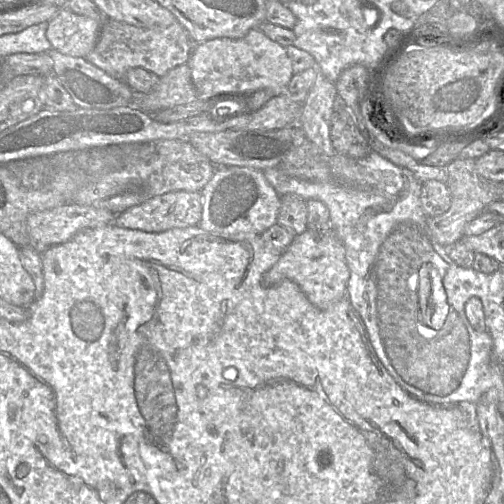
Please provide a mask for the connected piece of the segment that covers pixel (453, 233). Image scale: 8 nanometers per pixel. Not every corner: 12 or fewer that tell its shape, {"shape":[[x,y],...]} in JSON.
{"shape":[[475,159],[446,166],[450,207],[427,217],[435,240],[450,246],[500,198],[502,184],[475,171]]}

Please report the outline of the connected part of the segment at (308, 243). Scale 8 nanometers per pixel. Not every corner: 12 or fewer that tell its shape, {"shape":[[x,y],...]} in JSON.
{"shape":[[333,229],[296,235],[263,275],[296,283],[321,310],[347,297],[345,247]]}

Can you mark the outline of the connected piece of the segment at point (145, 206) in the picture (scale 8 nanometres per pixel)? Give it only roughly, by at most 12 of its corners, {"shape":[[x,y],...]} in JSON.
{"shape":[[201,192],[133,206],[115,225],[145,232],[199,225]]}

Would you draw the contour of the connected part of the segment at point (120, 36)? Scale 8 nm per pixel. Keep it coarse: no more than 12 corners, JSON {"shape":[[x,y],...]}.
{"shape":[[106,19],[86,60],[123,80],[186,64],[192,41],[178,22],[140,28]]}

